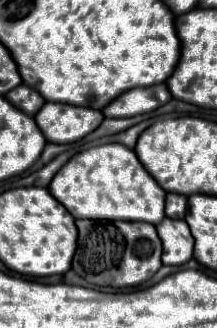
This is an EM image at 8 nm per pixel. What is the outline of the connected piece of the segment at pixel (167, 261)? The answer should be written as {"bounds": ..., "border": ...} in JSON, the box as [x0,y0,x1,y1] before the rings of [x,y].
{"bounds":[156,217,194,265],"border":[[[166,217],[156,229],[164,245],[162,253],[164,265],[182,265],[192,257],[194,239],[190,235],[190,227],[186,221]]]}

